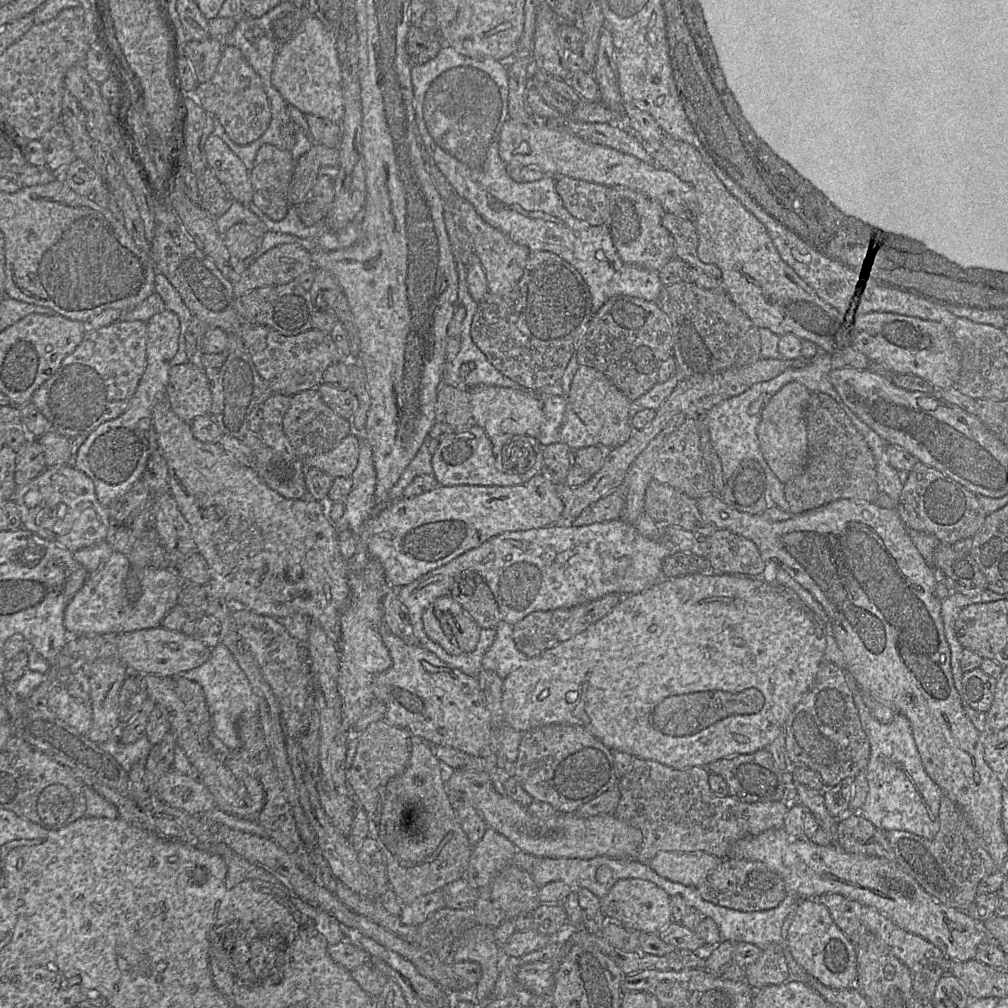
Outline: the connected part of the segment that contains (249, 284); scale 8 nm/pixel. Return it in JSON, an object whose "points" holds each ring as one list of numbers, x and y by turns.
{"points":[[284,243,277,245,249,265,240,280,233,284,235,298,260,287,277,286,296,280,303,273,314,268,310,252,298,244]]}

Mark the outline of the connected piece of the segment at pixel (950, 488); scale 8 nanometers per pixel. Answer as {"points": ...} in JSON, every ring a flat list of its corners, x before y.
{"points":[[919,461,903,484,896,510,908,529,933,534,941,543,950,545,972,538,987,516,975,494,937,469]]}

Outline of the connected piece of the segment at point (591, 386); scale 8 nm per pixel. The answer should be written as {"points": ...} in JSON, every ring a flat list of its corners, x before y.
{"points":[[580,365,573,378,567,401,598,445,604,448,611,449,624,444,635,431,629,414,632,402,605,374,593,367]]}

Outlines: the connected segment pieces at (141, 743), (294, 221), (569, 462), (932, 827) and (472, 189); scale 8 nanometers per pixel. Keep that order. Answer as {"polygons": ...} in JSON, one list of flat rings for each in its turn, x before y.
{"polygons":[[[121,725,118,726,118,730,112,734,112,736,105,742,98,744,104,751,112,755,115,760,121,765,121,767,128,773,132,766,140,760,146,760,151,752,152,744,149,742,145,733,131,744,122,744,119,740,119,733,121,731]],[[253,202,248,203,247,208,257,215,268,231,292,234,303,239,317,240,325,230,324,224,316,224,313,226,305,225,300,220,295,206,289,206,286,216,279,221,272,220,256,207]],[[558,441,543,447,541,474,557,484,564,482,574,464,574,450,566,443]],[[844,670,848,675,861,726,870,744,870,756,865,769,869,790,858,813,884,832,901,830,933,839,939,831,939,808,943,792,923,768,909,720,902,714,896,714,889,724,875,720,863,702,857,682]],[[457,52,457,54,450,54,448,57,445,58,447,59,445,59,434,72,431,72,430,74,426,74,426,72,419,73,419,77,411,78,411,80,414,94,414,110,416,122,419,128,422,142,424,144,426,151,432,158,433,162,438,167,440,172,444,175,444,177,447,179,447,181,453,188,454,192,458,196,469,201,475,207,478,214,488,224,508,235,514,242,528,247,530,251,544,250,553,252,562,257,570,264,572,264,581,274,581,276,583,277,583,279,585,280,590,289,592,296,592,316,596,312,598,312,598,310,603,306,603,304,607,300,617,295,628,295,641,298,647,301,658,302,659,294,663,287,659,277,659,272,648,270,640,266,624,262,620,258,614,246,609,229,605,224,591,225,583,220,574,217,571,213,569,213,569,211,565,208,563,201,556,190,556,182,554,176,545,175,543,178,532,182,516,182,508,175,507,164,501,159,499,155,500,133,503,124,508,119,509,87,508,87,508,72,505,65,503,65,500,61,494,59,472,58,469,56,465,56,459,52]]]}

